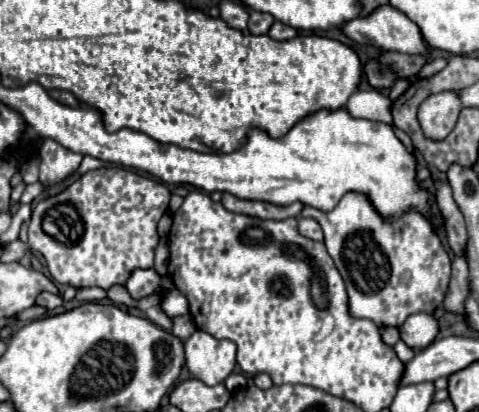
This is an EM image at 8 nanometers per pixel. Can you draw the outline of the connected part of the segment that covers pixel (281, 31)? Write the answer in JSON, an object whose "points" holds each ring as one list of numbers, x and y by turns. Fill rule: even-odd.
{"points":[[274,22,268,34,270,34,274,40,290,40,290,38,298,36,300,32,298,32,296,28,292,28,292,26,286,26,286,24,282,24,282,22]]}

